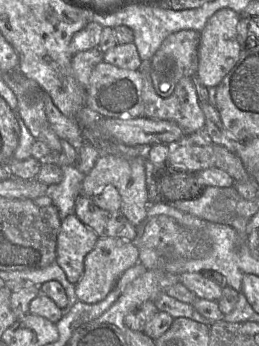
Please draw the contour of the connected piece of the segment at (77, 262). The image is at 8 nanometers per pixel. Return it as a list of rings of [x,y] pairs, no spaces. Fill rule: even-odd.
[[[74,213],[61,220],[55,262],[72,284],[75,285],[80,280],[85,256],[94,248],[98,238]]]

